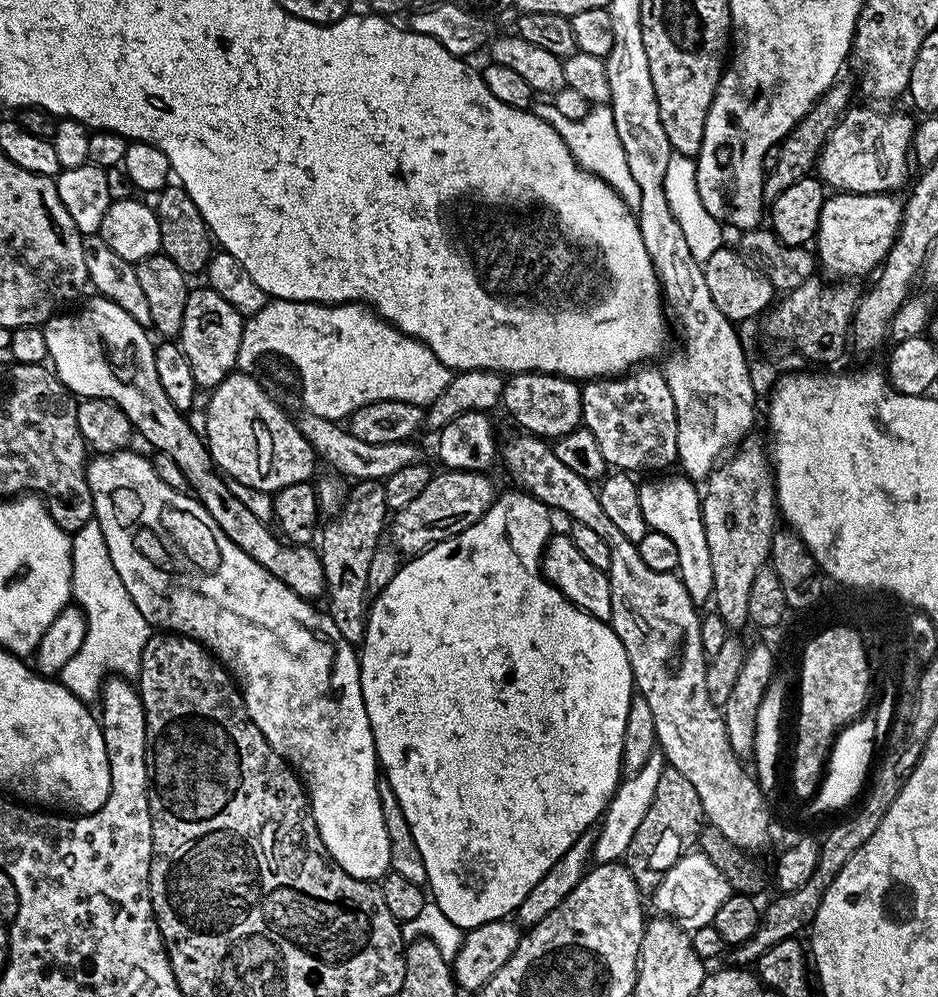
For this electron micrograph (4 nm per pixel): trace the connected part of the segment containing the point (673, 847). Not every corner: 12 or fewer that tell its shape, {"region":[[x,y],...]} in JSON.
{"region":[[666,766],[624,859],[656,892],[706,817],[698,790]]}

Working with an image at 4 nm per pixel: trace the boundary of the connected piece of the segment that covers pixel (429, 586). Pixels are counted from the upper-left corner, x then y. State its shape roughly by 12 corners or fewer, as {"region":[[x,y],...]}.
{"region":[[493,505],[366,612],[383,779],[462,930],[603,817],[611,623]]}

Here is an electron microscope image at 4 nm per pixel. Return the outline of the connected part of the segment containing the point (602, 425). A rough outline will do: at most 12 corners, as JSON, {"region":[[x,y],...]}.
{"region":[[661,369],[582,387],[582,424],[610,468],[677,463],[678,418]]}

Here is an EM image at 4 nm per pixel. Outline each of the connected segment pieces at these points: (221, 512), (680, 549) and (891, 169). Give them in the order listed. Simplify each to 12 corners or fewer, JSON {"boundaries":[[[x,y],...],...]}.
{"boundaries":[[[93,295],[44,321],[68,391],[109,400],[258,566],[312,602],[312,546],[254,518],[166,398],[154,340]],[[687,476],[640,484],[642,516],[678,553],[702,608],[714,582],[702,496]],[[849,107],[820,151],[840,192],[909,183],[917,121]]]}

